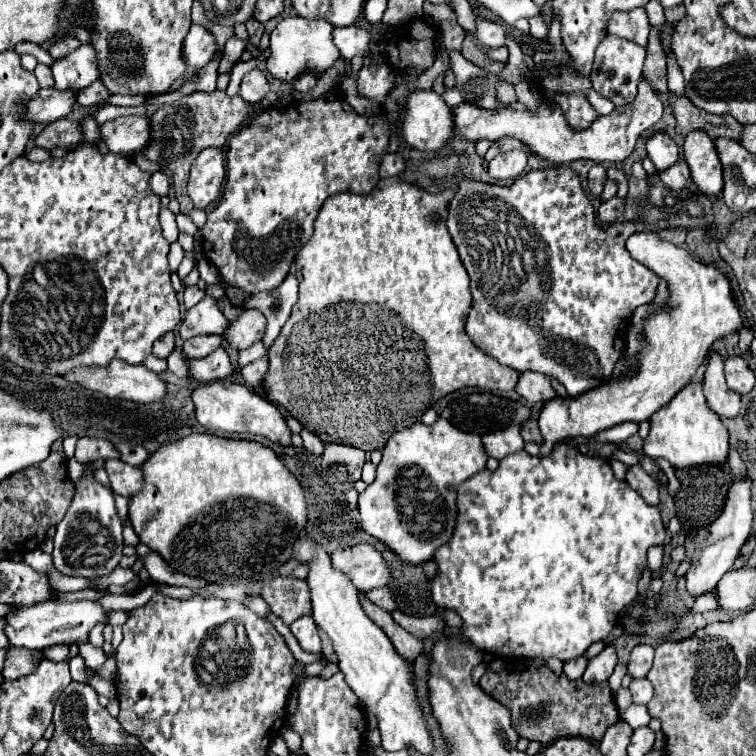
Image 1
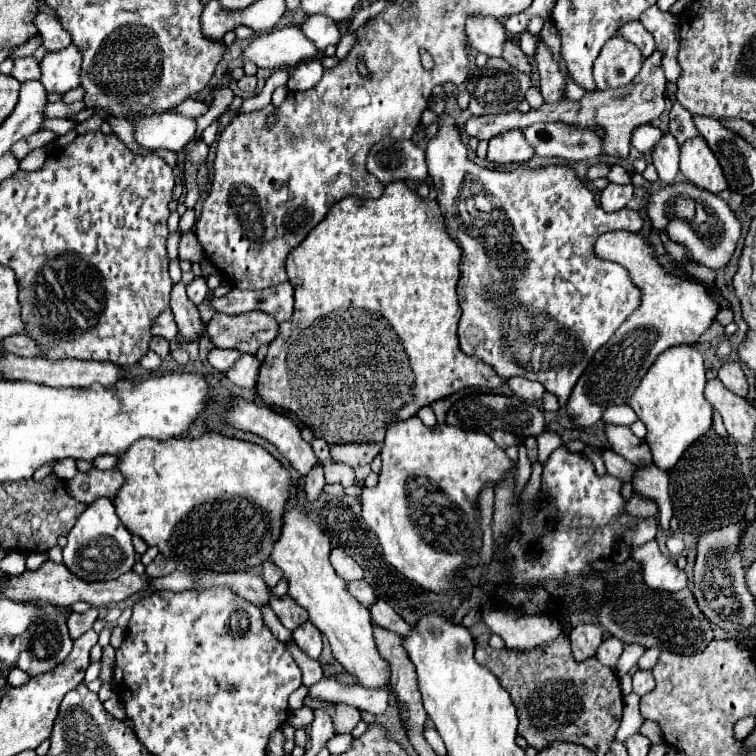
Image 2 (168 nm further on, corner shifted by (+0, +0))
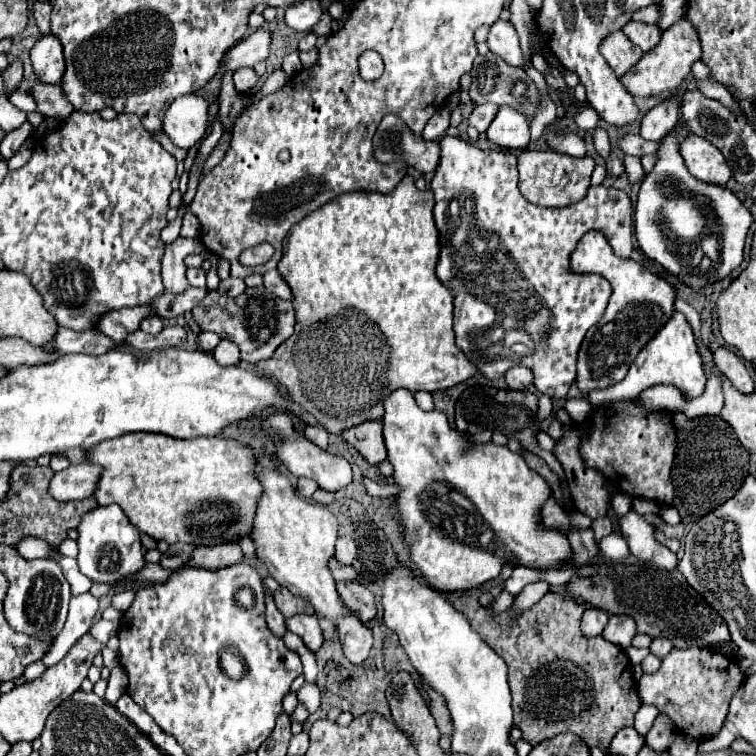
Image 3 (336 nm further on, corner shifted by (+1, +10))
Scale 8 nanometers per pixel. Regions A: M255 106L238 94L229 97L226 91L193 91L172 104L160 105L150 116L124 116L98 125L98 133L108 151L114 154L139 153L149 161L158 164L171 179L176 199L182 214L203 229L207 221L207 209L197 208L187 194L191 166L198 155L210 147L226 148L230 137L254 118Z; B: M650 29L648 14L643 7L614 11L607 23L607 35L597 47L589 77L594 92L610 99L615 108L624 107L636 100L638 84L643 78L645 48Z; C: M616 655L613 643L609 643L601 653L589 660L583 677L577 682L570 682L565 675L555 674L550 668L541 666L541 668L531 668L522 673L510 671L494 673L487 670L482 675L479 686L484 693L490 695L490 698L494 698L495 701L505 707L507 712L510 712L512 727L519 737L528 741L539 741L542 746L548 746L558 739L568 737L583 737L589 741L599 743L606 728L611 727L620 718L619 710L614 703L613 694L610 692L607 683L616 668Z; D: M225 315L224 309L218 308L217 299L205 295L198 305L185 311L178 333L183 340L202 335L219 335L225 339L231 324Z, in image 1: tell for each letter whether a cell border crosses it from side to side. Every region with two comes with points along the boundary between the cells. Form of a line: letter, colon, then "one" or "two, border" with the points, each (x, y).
A: two, border (149, 116), (149, 134), (146, 142), (137, 152)
B: two, border (607, 35), (613, 34), (640, 44), (644, 48)
C: two, border (581, 678), (587, 685), (606, 682)
D: one

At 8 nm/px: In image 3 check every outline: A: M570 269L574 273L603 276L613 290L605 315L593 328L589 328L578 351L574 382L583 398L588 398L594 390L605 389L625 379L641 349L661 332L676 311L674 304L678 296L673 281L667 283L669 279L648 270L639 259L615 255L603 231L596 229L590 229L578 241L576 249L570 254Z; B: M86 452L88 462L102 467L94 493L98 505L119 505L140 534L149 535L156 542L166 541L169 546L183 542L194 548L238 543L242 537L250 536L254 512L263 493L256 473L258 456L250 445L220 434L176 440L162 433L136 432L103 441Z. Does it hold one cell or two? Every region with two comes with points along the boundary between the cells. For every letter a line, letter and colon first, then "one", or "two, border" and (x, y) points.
A: one
B: one

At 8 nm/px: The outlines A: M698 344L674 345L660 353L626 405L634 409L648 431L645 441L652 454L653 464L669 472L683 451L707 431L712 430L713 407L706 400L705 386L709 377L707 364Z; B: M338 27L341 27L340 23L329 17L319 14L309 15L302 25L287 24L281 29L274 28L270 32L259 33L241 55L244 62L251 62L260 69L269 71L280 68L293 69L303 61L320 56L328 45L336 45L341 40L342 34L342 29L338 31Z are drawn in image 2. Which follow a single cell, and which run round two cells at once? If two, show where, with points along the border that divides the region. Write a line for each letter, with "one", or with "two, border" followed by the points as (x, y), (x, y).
A: one
B: two, border (301, 25), (301, 32), (321, 53)

